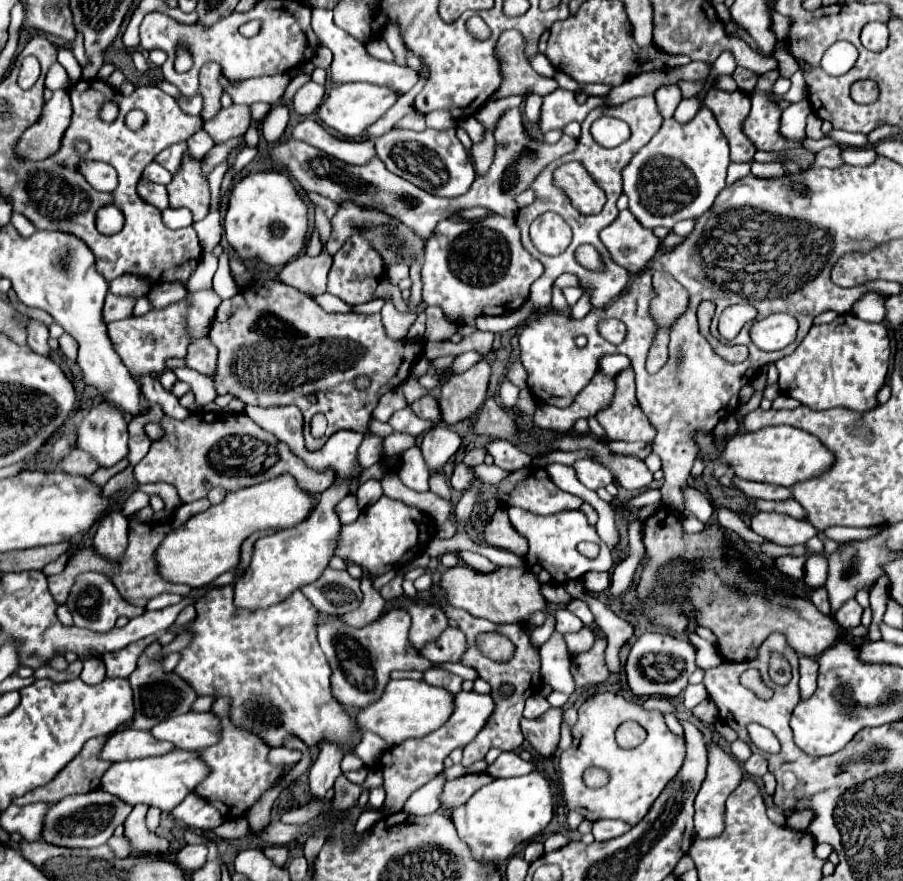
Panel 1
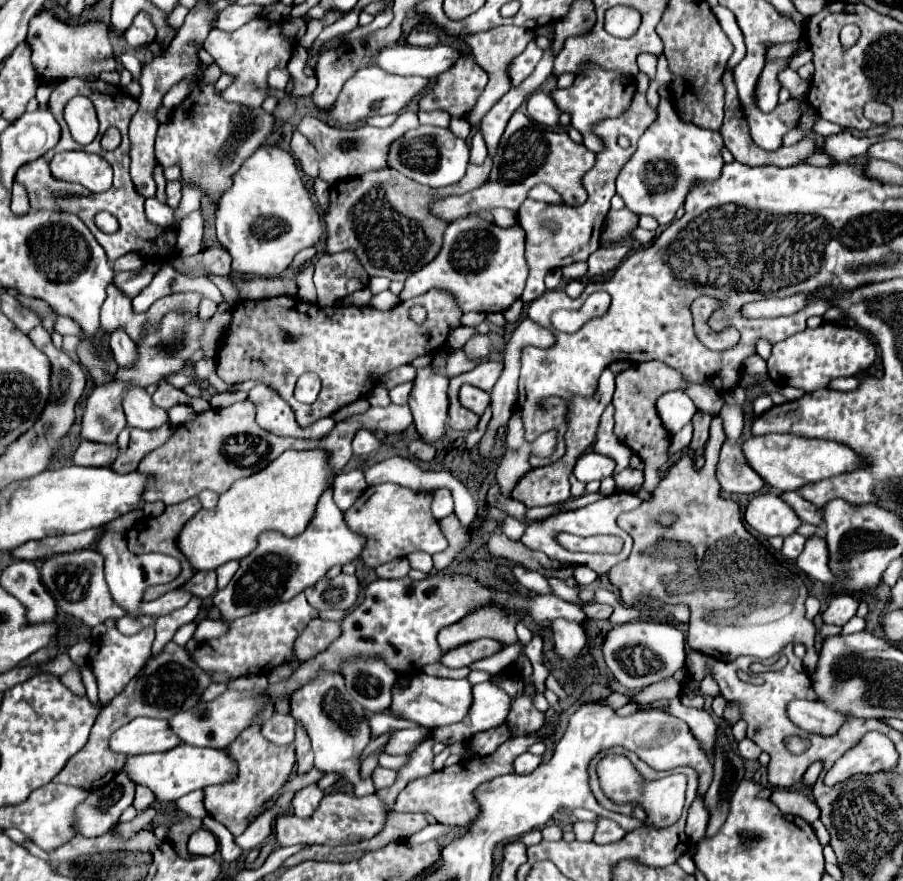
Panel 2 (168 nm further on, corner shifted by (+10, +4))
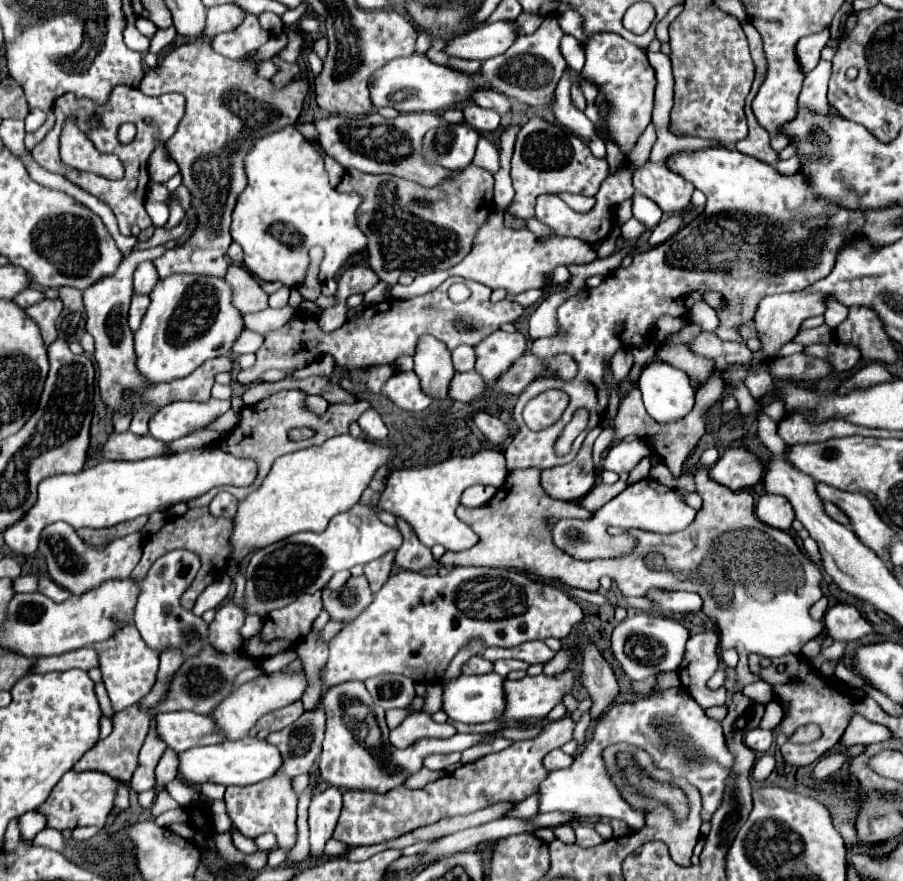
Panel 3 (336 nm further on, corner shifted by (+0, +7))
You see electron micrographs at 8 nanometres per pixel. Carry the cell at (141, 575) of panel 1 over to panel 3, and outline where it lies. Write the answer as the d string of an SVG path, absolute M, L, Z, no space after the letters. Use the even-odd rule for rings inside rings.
M204 506L204 508L190 508L184 516L178 516L178 518L170 518L158 532L154 534L148 534L146 540L144 540L144 548L142 548L142 558L138 562L138 566L134 568L132 572L132 578L134 580L140 580L144 578L144 574L148 572L148 568L154 564L154 560L174 548L186 548L186 550L192 550L200 556L202 560L202 568L198 570L198 578L188 586L188 590L182 594L180 602L182 602L182 608L186 610L192 610L198 594L210 586L210 582L214 582L226 568L226 556L228 556L228 536L230 536L230 530L232 530L232 522L226 520L226 518L214 518L210 514L210 510Z

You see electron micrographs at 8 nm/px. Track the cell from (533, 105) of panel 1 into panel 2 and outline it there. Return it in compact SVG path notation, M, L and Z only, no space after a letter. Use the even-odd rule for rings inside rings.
M536 91L528 97L528 115L546 127L556 127L562 113L548 93Z

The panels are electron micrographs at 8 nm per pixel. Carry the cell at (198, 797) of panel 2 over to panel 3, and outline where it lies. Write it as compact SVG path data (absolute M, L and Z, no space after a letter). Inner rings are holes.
M206 782L204 786L200 786L200 794L202 794L202 798L206 798L206 800L222 800L224 798L224 786L220 786L220 784L210 784L210 782Z

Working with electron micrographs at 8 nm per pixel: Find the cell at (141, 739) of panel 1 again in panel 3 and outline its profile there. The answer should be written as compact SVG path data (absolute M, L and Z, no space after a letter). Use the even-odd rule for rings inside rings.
M164 712L156 716L156 730L162 742L176 752L190 750L194 746L206 746L224 742L222 734L214 728L208 716L194 712Z

